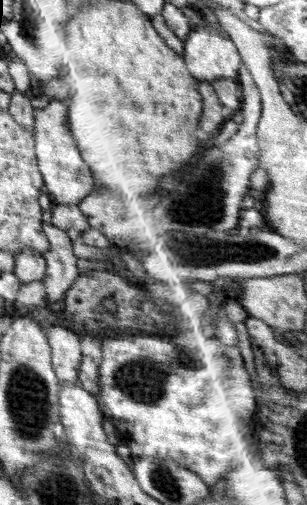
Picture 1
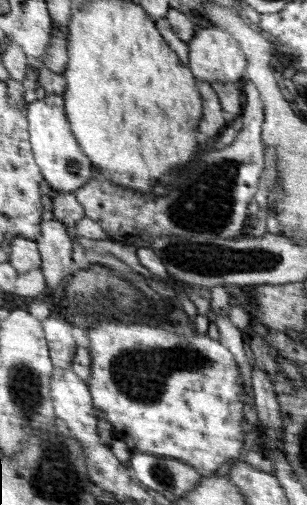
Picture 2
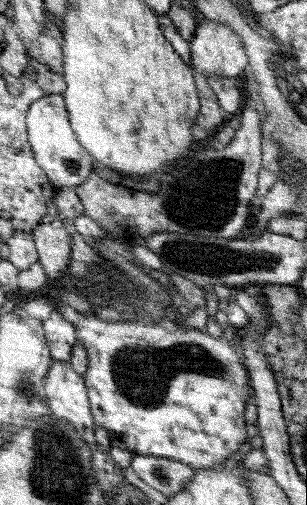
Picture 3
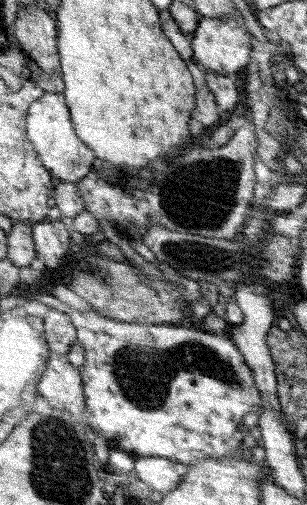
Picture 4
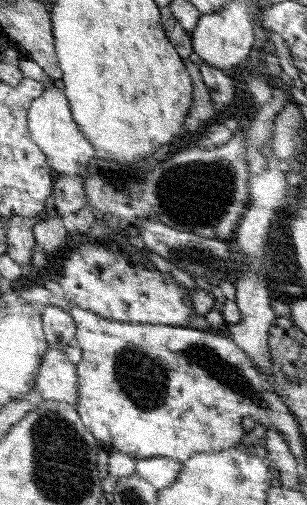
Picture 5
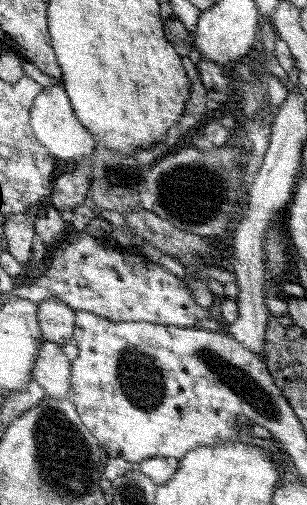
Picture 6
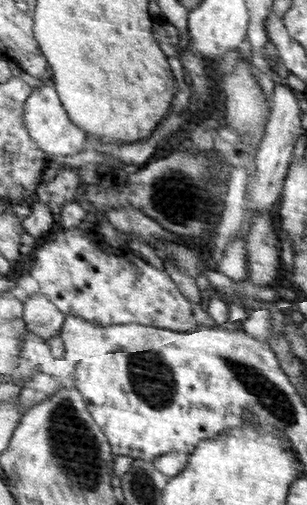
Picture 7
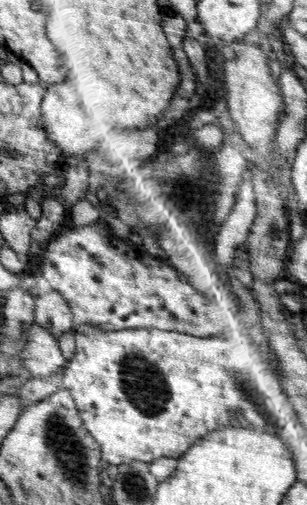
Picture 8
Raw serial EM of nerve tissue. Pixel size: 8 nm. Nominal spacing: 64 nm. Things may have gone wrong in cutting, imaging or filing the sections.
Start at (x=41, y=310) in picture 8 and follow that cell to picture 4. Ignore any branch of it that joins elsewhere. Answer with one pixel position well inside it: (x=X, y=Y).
(x=61, y=333)

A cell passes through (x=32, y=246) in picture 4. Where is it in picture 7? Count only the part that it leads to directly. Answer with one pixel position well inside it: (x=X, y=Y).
(x=9, y=229)

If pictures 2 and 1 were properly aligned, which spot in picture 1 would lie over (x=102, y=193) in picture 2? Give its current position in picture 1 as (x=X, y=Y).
(x=106, y=199)

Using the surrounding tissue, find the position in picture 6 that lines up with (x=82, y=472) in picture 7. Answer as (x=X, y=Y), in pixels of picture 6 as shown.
(x=71, y=474)

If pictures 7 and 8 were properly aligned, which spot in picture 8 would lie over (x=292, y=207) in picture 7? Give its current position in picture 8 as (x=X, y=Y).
(x=301, y=200)

